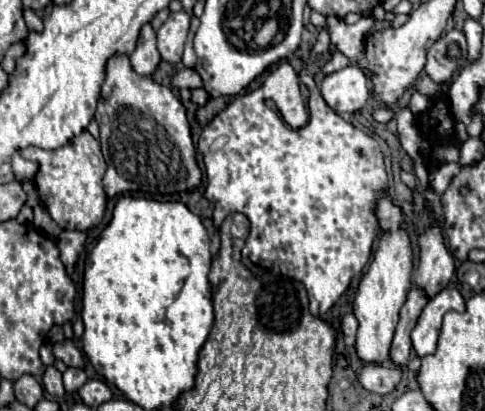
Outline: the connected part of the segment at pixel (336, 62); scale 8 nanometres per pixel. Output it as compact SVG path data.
M333 52L331 60L323 66L323 74L337 72L337 70L341 70L341 68L345 68L345 66L349 66L349 58L347 58L345 54L341 54L341 52Z

